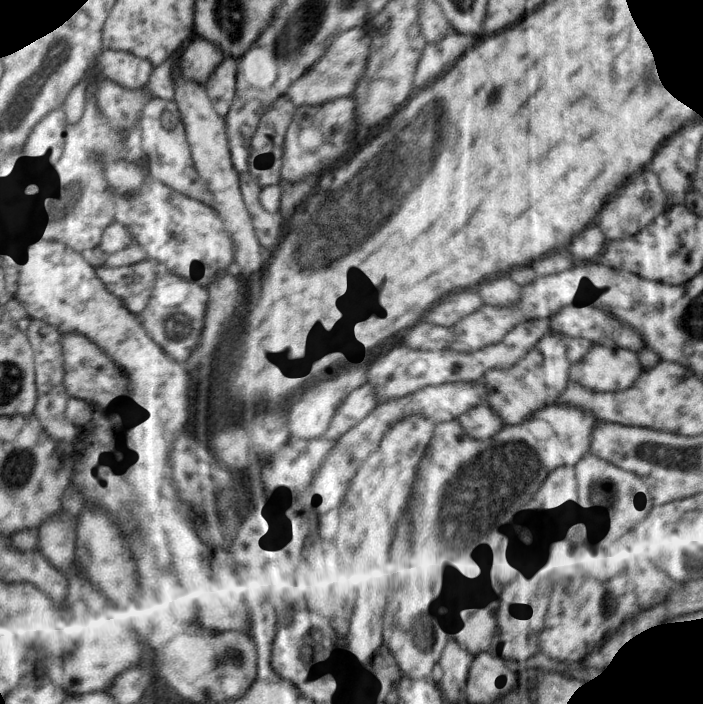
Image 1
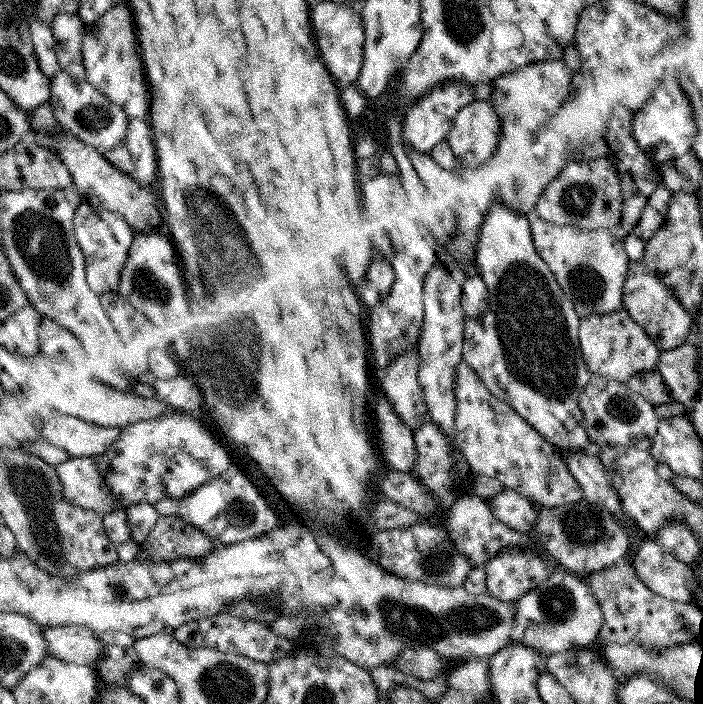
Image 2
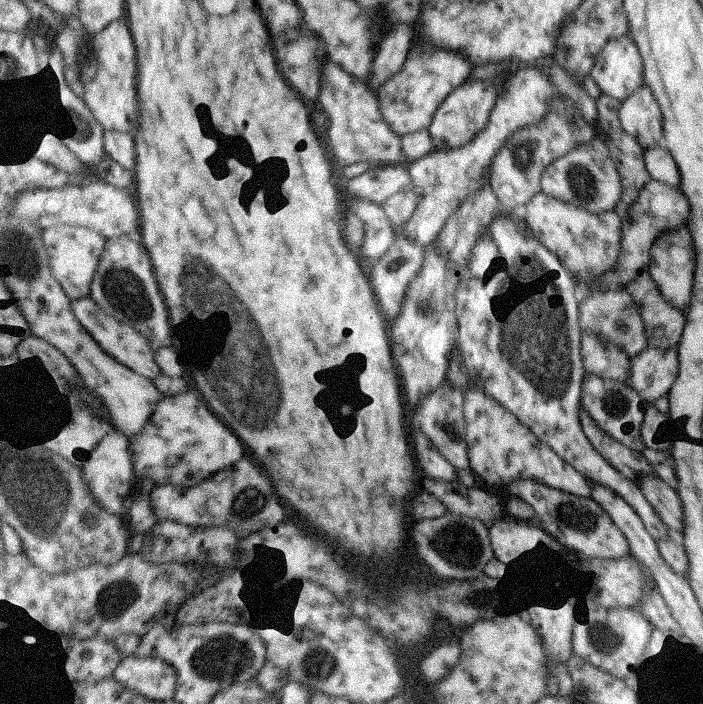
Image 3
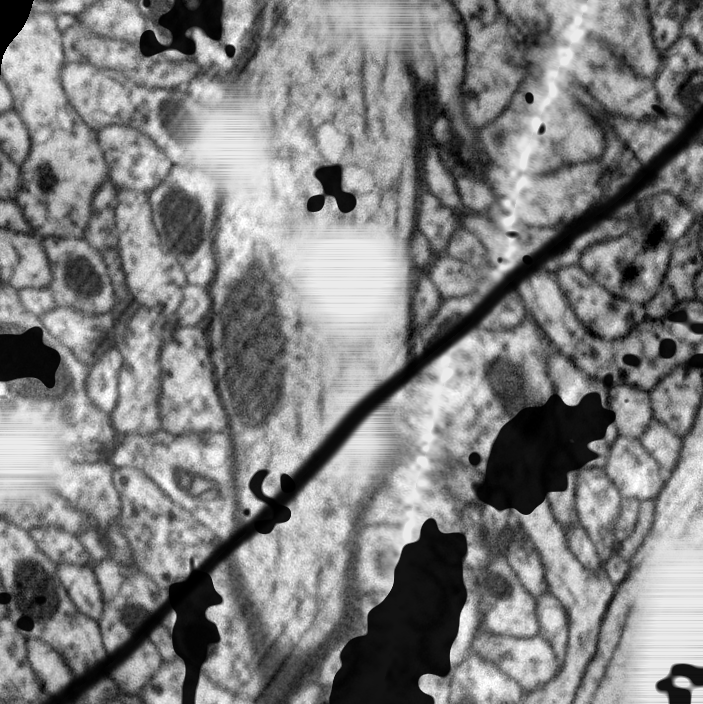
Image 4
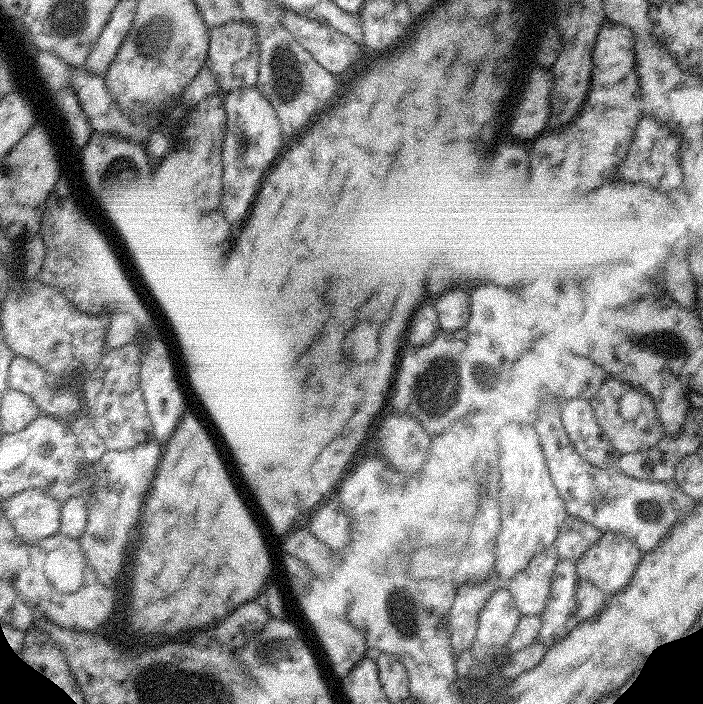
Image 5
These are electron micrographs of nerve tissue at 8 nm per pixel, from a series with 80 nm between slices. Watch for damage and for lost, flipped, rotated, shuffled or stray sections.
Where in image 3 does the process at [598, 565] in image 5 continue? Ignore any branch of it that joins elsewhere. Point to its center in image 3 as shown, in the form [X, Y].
[671, 261]

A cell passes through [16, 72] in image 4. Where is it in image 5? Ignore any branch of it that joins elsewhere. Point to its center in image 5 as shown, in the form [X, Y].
[165, 48]

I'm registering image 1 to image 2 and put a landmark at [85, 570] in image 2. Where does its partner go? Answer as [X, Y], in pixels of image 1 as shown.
[64, 229]

